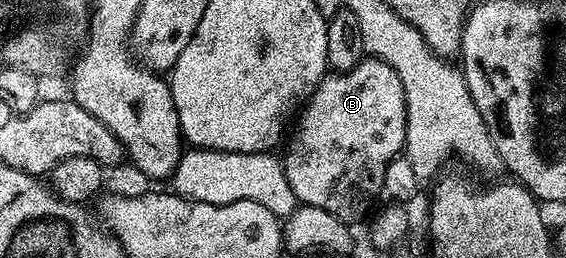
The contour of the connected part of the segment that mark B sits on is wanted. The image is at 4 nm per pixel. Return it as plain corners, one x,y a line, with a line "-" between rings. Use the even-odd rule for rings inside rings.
366,58
358,62
354,70
325,75
303,105
295,124
291,129
292,137
291,132
287,137
288,153
283,153
282,163
286,182
290,182
297,201
301,205
318,206
318,210
326,210
326,214
334,214
334,218
345,222
367,217
372,199
384,191
386,166
403,153
406,142
406,96
398,74
394,74
386,62

